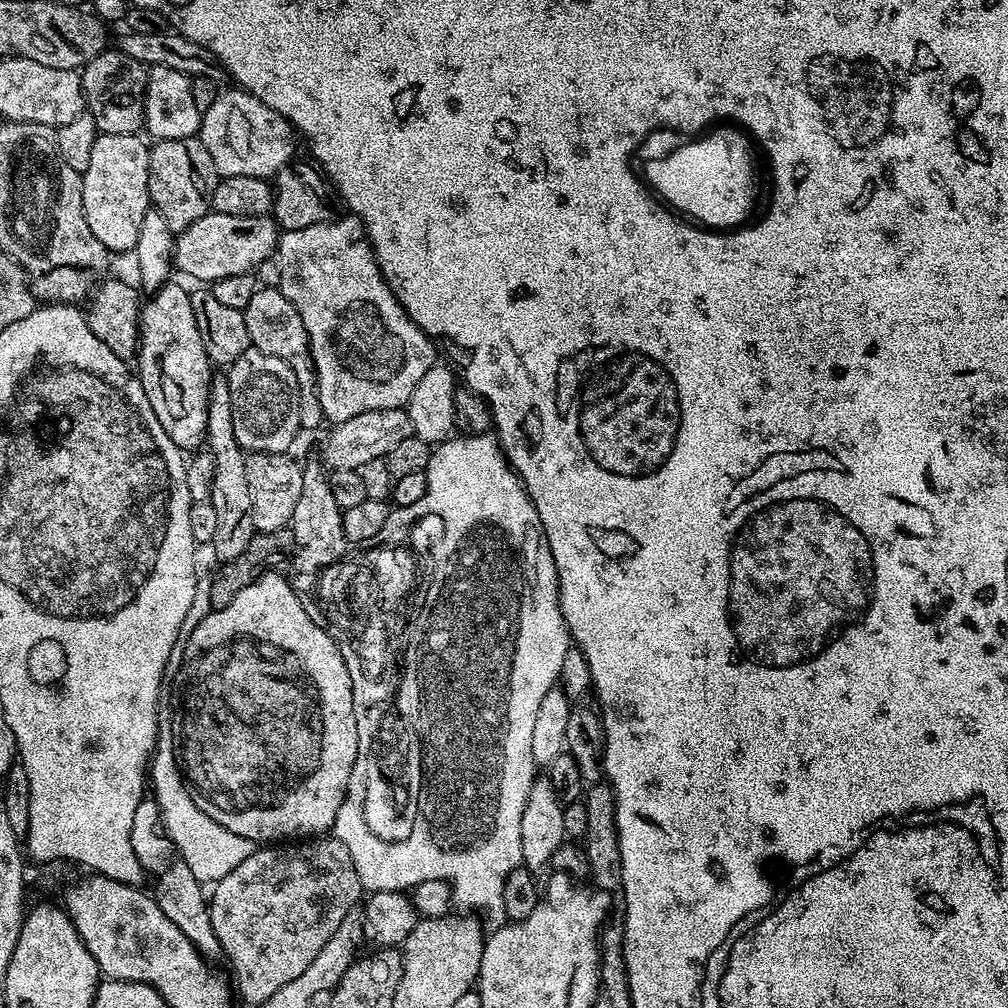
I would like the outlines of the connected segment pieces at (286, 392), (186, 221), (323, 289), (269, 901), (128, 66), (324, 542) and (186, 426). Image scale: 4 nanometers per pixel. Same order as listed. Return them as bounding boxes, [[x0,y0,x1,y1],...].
[[227,347,301,453],[148,136,218,230],[278,214,438,425],[208,838,362,1006],[80,50,148,134],[290,463,346,584],[134,283,214,450]]

